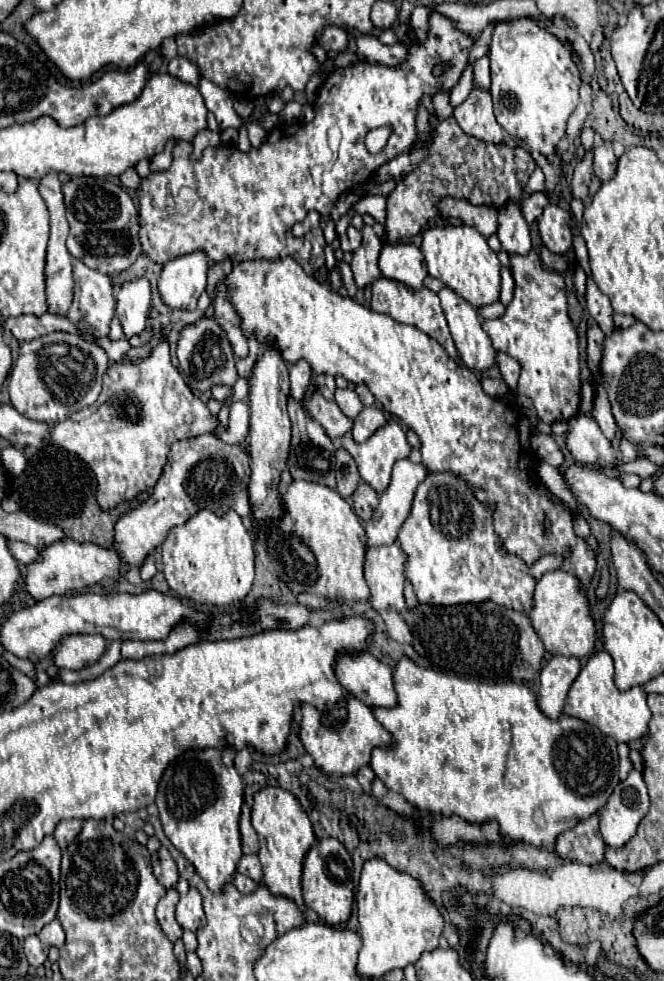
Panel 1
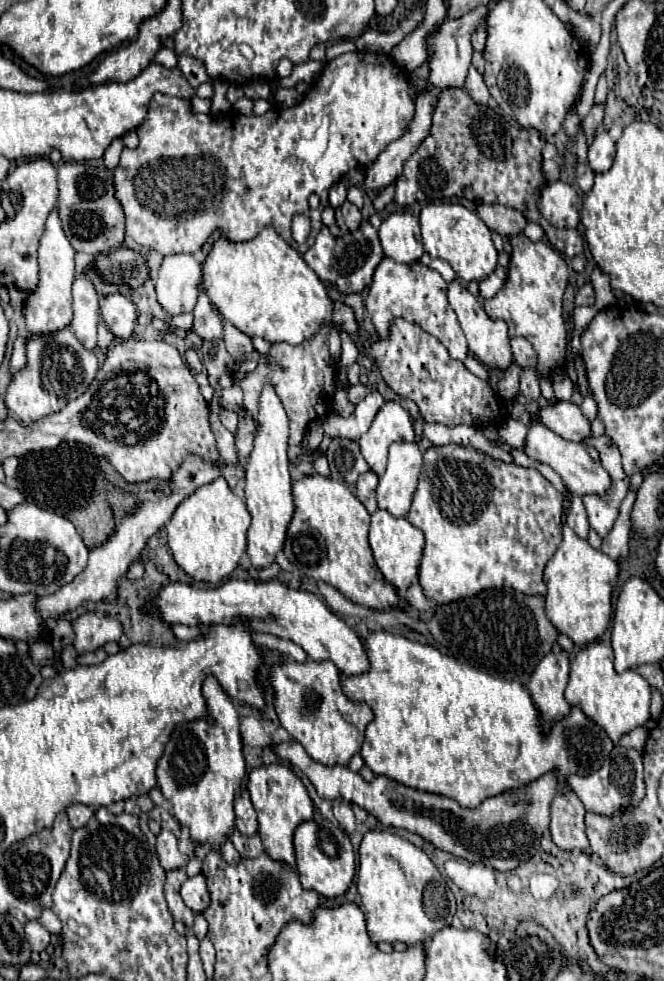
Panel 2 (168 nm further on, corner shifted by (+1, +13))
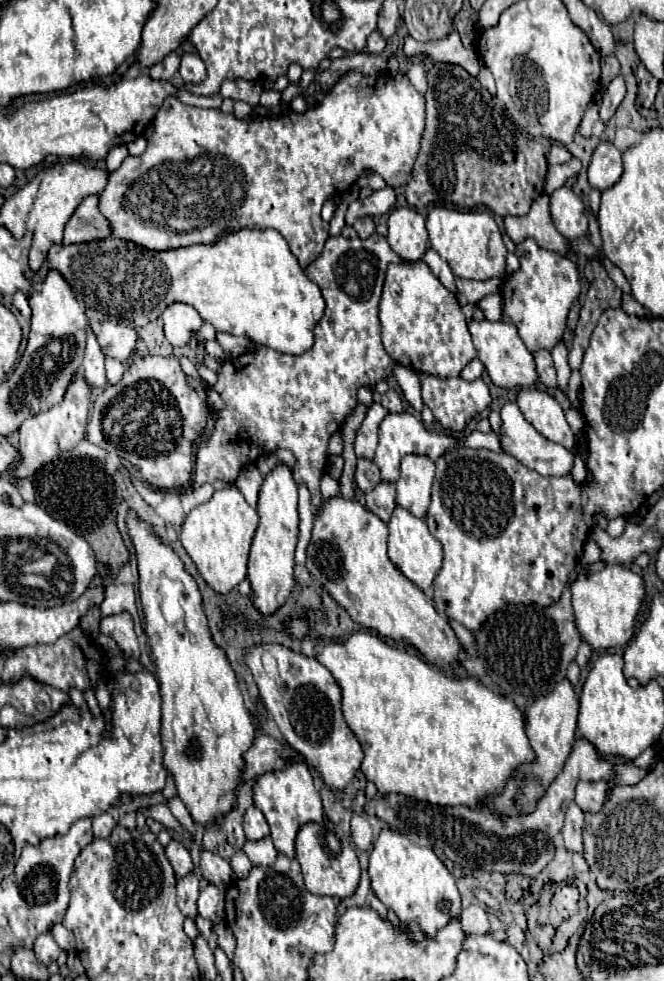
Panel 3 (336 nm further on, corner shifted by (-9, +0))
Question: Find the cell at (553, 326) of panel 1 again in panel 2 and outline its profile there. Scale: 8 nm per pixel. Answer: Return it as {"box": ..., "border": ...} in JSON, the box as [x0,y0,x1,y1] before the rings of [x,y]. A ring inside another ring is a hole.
{"box":[484,234,568,400],"border":[[[524,234],[512,236],[512,254],[508,266],[508,278],[502,290],[484,302],[484,310],[490,318],[500,318],[508,324],[510,336],[524,336],[532,342],[538,354],[538,366],[534,370],[524,370],[520,378],[520,390],[536,400],[540,396],[540,376],[548,376],[554,368],[564,364],[566,356],[566,326],[562,318],[562,296],[568,284],[568,266],[564,258],[546,242],[532,242]]]}

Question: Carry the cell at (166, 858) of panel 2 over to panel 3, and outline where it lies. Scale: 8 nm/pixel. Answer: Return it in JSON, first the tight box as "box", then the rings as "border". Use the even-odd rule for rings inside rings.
{"box":[166,839,194,877],"border":[[[172,839],[172,841],[166,845],[166,857],[168,857],[168,861],[172,863],[176,877],[184,877],[184,875],[188,875],[188,873],[194,871],[192,857],[190,857],[188,849],[186,849],[180,841],[174,841],[174,839]]]}

